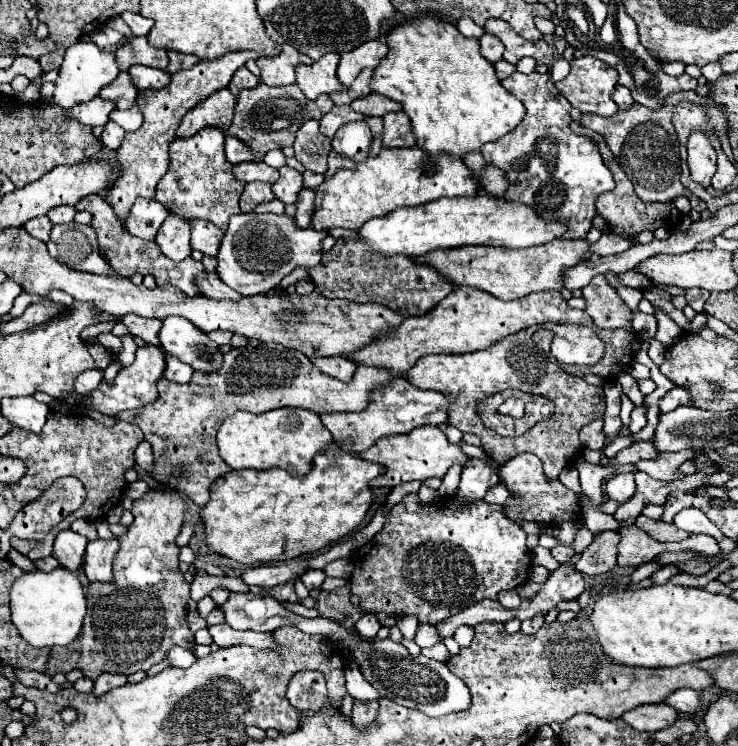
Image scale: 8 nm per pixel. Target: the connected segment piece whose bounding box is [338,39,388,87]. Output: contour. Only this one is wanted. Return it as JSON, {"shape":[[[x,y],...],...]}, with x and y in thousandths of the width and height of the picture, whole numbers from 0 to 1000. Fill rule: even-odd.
{"shape":[[[512,52],[499,55],[474,71],[463,71],[463,79],[458,87],[461,111],[472,117],[491,92],[496,90],[507,92],[523,76],[523,71],[526,71],[526,63]]]}

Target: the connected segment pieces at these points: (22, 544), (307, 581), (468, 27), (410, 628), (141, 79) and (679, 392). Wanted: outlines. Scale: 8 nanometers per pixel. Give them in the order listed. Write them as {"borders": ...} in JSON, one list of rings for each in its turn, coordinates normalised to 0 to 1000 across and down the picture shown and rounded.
{"borders":[[[[62,717],[61,723],[51,727],[16,721],[15,732],[30,744],[35,744],[38,749],[56,749],[70,743],[73,723],[73,717]]],[[[417,765],[417,768],[412,768],[412,773],[407,773],[407,776],[409,776],[409,782],[415,784],[415,790],[431,790],[431,787],[439,782],[442,768],[439,768],[439,765]]],[[[634,23],[621,25],[621,31],[618,31],[618,34],[621,34],[623,44],[626,44],[626,47],[631,47],[631,50],[645,50],[645,52],[648,52],[648,50],[656,44],[656,39],[653,39],[650,34],[645,34],[642,28],[637,28]]],[[[547,826],[538,830],[537,839],[542,843],[547,855],[561,858],[566,835],[564,826]]],[[[182,87],[173,98],[187,119],[220,119],[222,114],[230,111],[230,101],[225,95],[195,87]]],[[[913,519],[911,524],[905,524],[894,538],[892,538],[892,546],[894,546],[894,554],[905,554],[921,543],[932,543],[935,532],[932,532],[932,524],[930,521],[921,521],[921,519]]]]}

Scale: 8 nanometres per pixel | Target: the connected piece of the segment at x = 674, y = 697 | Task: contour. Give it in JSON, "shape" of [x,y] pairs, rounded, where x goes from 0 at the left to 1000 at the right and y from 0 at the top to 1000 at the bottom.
{"shape":[[[916,924],[911,932],[902,934],[900,942],[913,948],[919,956],[930,956],[930,958],[940,958],[940,956],[951,953],[949,929],[943,929],[938,924]]]}

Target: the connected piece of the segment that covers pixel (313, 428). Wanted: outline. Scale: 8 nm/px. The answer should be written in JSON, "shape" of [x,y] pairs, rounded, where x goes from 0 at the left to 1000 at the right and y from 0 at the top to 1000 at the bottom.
{"shape":[[[371,548],[355,556],[320,554],[295,575],[298,613],[314,629],[371,629],[379,626],[398,639],[423,629],[425,613],[450,597],[450,583],[434,559],[415,548]]]}

